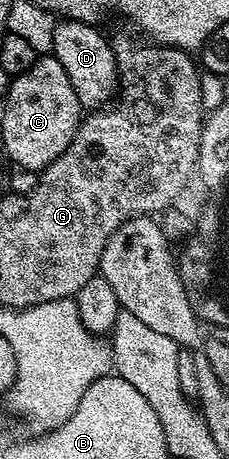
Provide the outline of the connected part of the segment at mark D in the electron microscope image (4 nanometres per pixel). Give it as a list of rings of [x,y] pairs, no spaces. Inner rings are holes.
[[[62,18],[54,29],[52,58],[57,59],[59,65],[63,65],[63,69],[67,72],[67,77],[75,89],[75,97],[79,99],[82,108],[85,109],[108,104],[119,91],[117,58],[113,52],[113,44],[108,38],[105,40],[96,31],[97,29],[92,23],[66,18]]]

